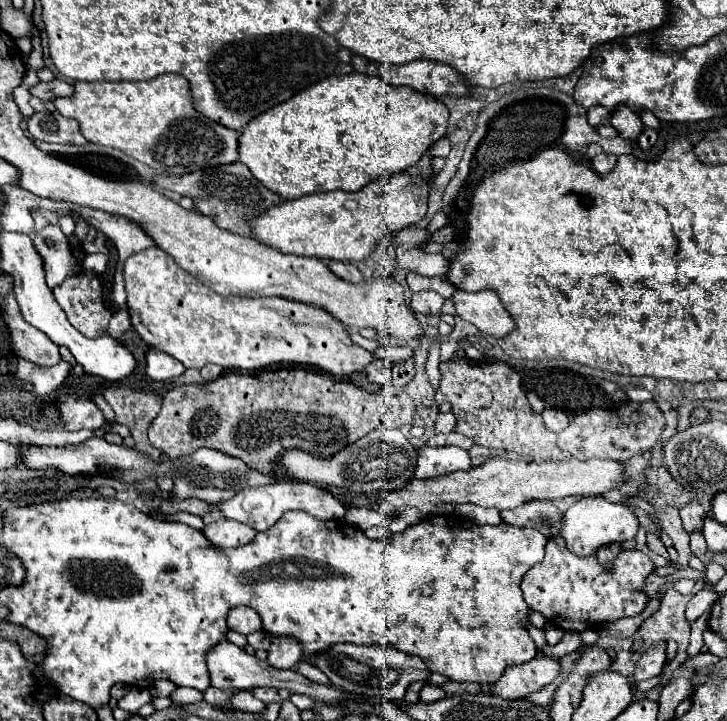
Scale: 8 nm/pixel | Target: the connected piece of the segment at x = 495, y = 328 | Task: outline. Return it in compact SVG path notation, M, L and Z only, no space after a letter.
M455 290L451 300L453 300L457 316L465 322L475 324L483 334L503 338L515 328L511 316L503 308L503 304L495 296L495 292Z

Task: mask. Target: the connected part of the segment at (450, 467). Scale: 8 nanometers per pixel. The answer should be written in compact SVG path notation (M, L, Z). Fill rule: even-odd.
M421 446L417 448L417 466L415 478L427 480L435 476L447 476L451 472L471 468L471 458L467 450L457 446Z

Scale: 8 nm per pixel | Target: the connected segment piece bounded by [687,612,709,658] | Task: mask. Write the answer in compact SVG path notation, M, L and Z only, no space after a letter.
M705 612L699 620L695 620L691 624L691 646L687 648L687 656L693 658L699 654L699 648L703 646L703 632L707 628L707 620L709 620L709 612Z

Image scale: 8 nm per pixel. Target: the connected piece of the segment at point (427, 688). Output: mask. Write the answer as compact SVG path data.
M425 682L425 686L421 688L421 702L437 702L441 698L445 698L445 690L441 686Z

